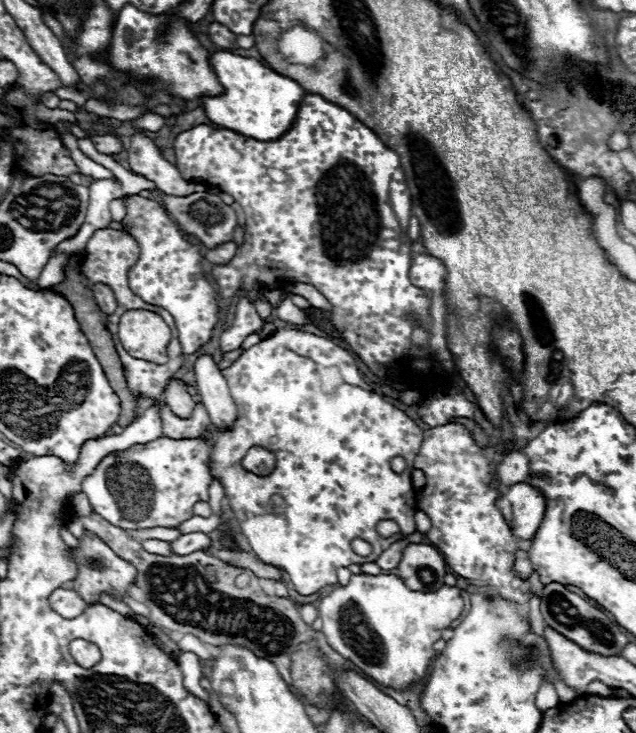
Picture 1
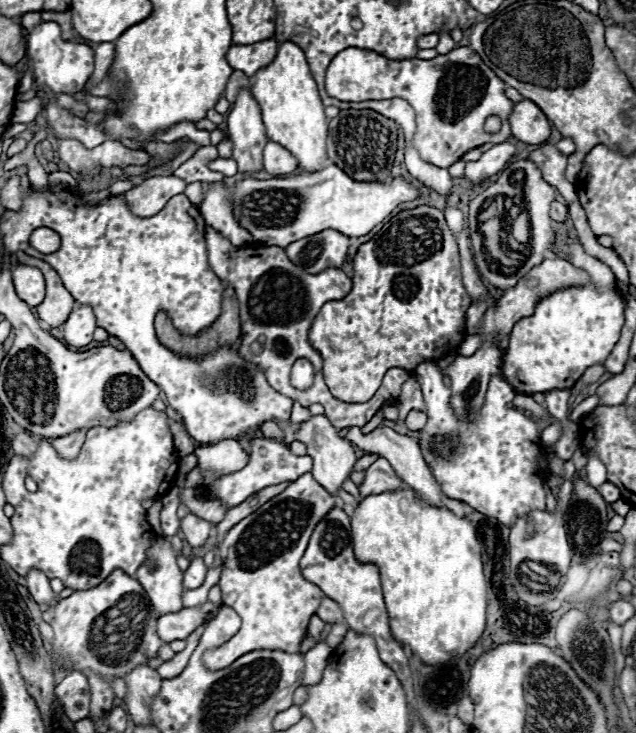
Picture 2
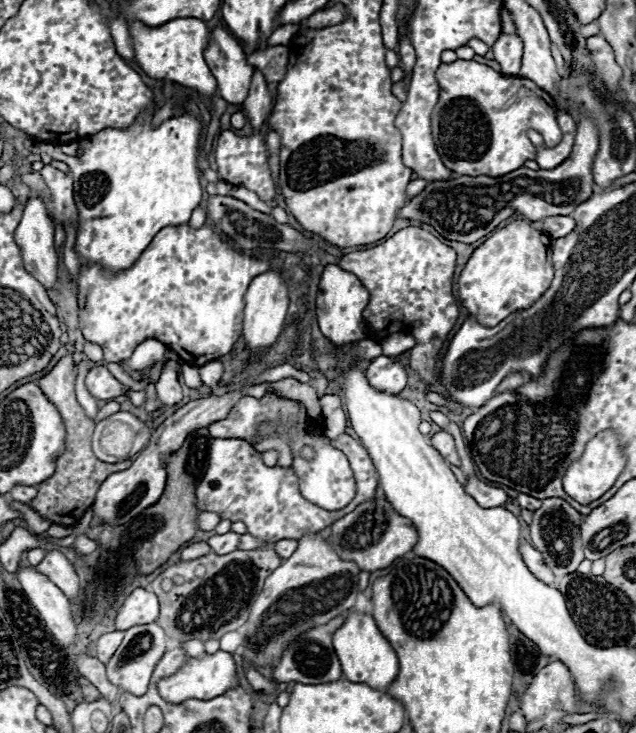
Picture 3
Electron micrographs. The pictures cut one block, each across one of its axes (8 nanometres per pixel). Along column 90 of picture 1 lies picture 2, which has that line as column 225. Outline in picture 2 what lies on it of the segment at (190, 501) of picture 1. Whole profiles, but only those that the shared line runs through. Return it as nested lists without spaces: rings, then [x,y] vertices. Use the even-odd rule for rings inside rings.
[[[256,436],[250,440],[250,448],[252,448],[252,452],[248,452],[248,464],[242,470],[224,474],[224,476],[216,478],[212,484],[212,496],[216,500],[224,502],[228,508],[242,504],[244,500],[248,500],[248,496],[260,492],[260,488],[268,488],[272,484],[282,484],[282,482],[292,482],[312,470],[312,458],[292,454],[290,446],[286,446],[282,438]]]

